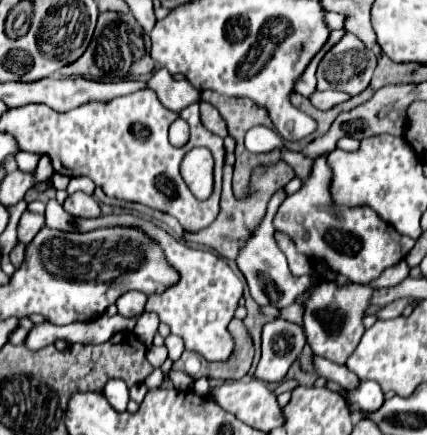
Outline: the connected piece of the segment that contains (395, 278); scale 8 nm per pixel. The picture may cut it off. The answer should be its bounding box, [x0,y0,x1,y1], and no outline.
[369,258,410,288]

